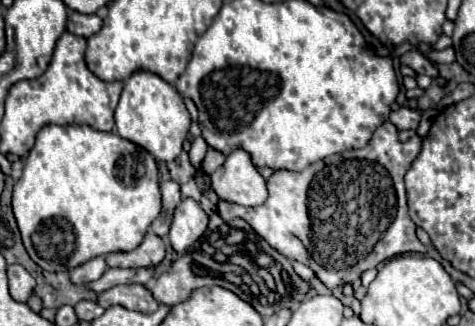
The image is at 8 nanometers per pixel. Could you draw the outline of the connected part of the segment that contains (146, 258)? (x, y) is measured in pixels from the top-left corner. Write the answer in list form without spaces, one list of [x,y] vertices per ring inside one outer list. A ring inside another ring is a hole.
[[[147,230],[143,242],[135,250],[107,254],[105,260],[111,268],[155,268],[165,258],[165,248],[165,240]]]

